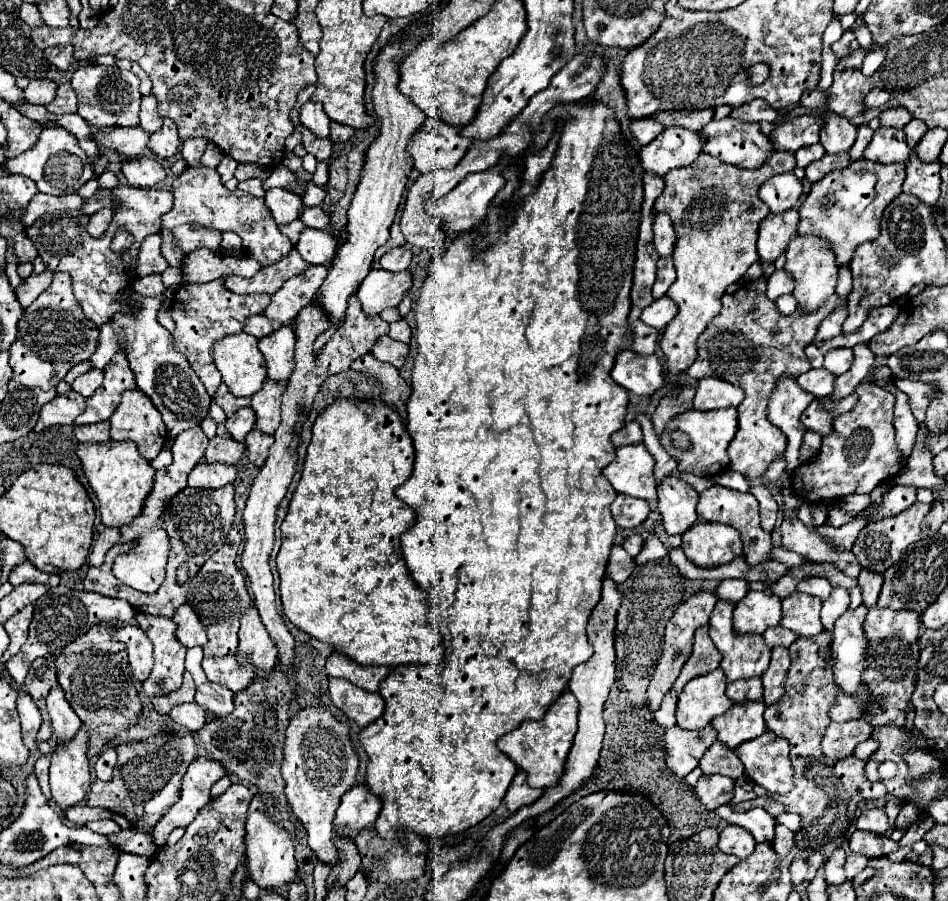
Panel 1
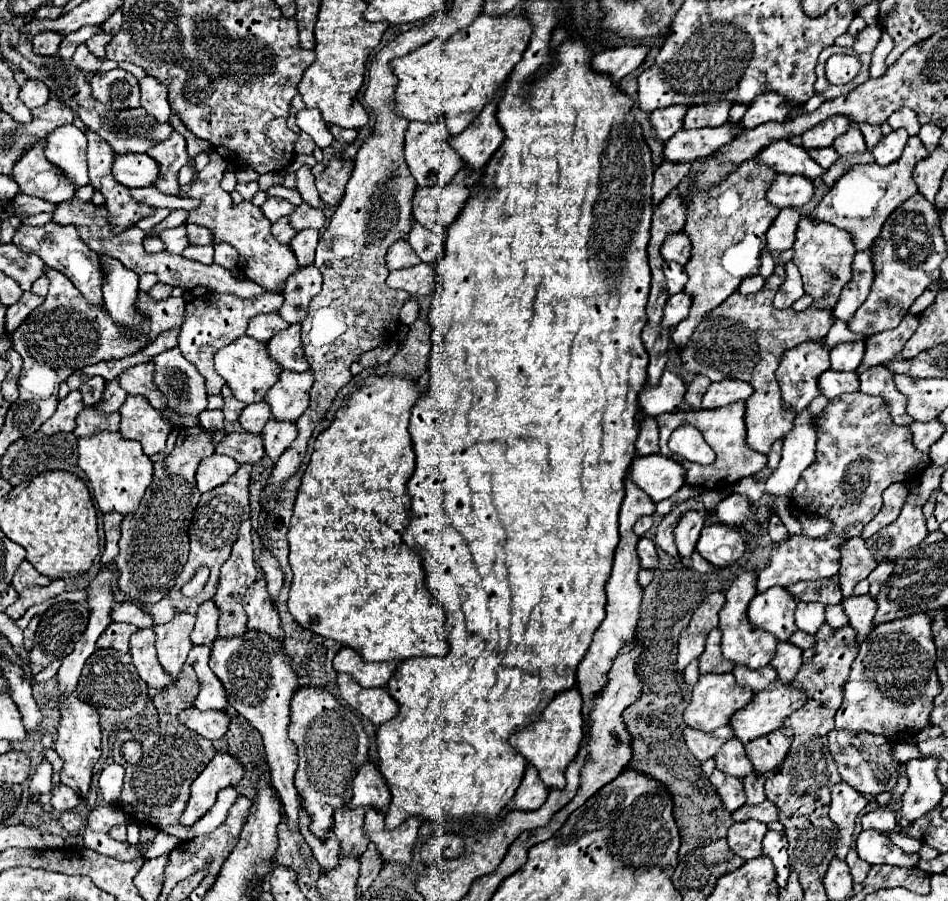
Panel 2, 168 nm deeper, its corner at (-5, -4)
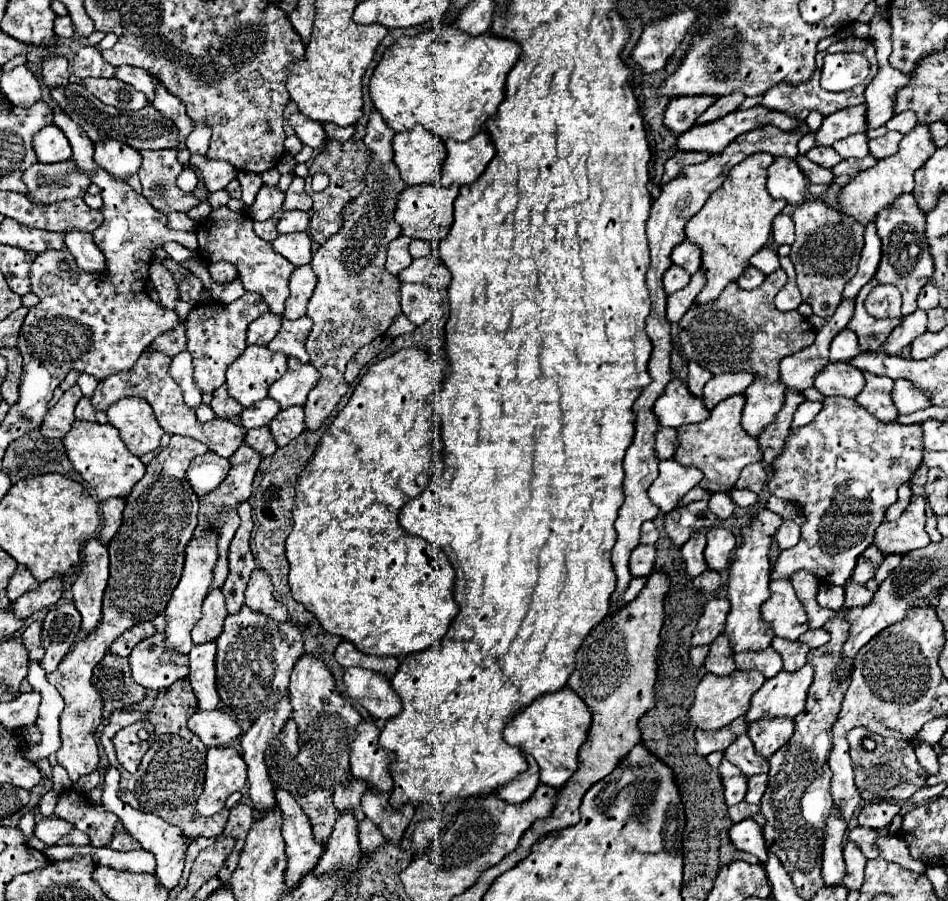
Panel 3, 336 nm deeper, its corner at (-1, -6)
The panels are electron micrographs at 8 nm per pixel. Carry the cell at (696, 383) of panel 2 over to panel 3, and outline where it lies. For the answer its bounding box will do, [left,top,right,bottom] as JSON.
[687,361,713,397]

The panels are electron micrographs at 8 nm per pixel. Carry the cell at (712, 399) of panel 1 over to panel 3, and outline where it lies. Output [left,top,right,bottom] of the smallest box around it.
[703,371,753,411]

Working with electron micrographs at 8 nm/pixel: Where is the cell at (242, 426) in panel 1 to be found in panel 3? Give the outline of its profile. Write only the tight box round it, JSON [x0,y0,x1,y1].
[241,397,281,429]

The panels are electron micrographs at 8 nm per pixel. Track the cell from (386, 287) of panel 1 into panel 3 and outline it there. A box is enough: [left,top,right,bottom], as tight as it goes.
[397,243,451,291]

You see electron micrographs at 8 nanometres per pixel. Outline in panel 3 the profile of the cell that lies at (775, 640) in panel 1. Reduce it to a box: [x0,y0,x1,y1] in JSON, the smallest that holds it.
[799,629,829,647]

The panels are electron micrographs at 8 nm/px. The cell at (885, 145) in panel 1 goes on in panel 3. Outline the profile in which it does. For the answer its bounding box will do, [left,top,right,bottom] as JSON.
[869,131,903,159]

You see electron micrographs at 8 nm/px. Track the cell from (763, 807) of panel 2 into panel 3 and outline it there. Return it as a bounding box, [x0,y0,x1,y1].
[729,803,759,823]

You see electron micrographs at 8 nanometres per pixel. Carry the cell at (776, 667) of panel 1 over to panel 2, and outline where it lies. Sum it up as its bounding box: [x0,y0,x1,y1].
[771,643,803,683]

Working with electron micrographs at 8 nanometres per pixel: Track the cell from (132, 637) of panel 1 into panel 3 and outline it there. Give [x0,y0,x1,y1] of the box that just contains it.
[129,633,189,691]

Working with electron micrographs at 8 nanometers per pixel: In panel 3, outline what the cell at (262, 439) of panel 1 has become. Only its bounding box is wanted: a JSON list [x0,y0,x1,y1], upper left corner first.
[269,407,305,447]

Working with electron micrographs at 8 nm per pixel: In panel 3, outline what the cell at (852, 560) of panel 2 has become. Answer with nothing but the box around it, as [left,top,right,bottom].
[851,545,883,585]

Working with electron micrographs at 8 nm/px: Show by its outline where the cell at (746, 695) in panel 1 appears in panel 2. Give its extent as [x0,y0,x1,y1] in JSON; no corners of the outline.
[733,665,777,693]

